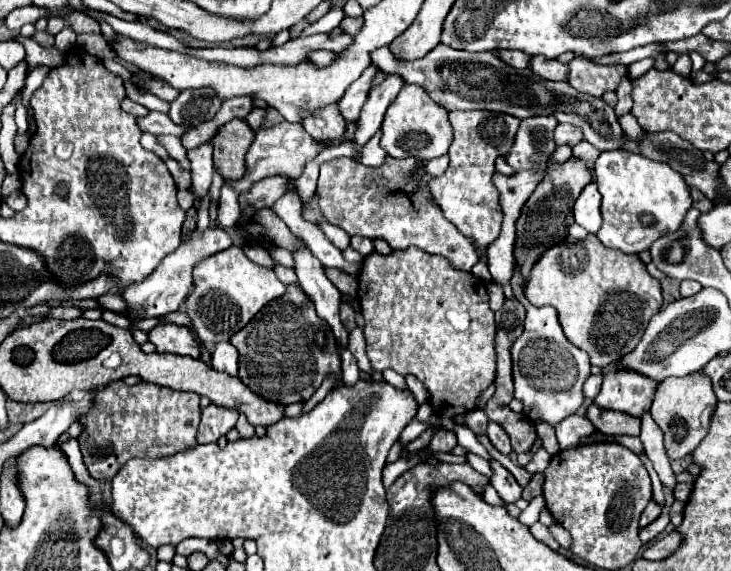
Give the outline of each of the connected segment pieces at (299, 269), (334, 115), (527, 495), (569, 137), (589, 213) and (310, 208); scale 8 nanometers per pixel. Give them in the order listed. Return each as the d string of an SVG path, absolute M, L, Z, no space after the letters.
M307 246L301 250L295 250L293 258L295 258L295 274L301 282L301 288L307 294L307 298L315 304L317 316L321 320L327 320L337 344L341 348L347 348L349 332L345 330L345 326L339 320L341 292L325 276L323 264L311 254L311 250Z
M331 104L327 108L317 110L315 114L303 118L303 128L311 134L311 138L327 148L339 146L345 140L345 120L337 108L337 104Z
M535 474L531 480L529 480L529 484L523 488L523 500L527 500L527 502L531 502L535 496L539 496L541 494L541 488L543 486L543 474Z
M559 124L555 128L555 144L561 146L561 144L569 144L569 146L575 146L583 140L583 134L579 132L579 128L575 128L573 124Z
M587 184L581 192L581 196L577 198L573 212L575 212L575 222L591 234L595 234L601 226L599 206L601 206L601 196L597 190L597 184Z
M317 192L313 194L313 198L309 202L303 204L303 218L309 220L311 224L321 224L323 222L323 214L319 212L319 196L317 196Z

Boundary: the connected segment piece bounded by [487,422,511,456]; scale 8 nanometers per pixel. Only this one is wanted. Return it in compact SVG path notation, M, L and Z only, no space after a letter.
M489 422L489 426L487 426L487 436L489 436L491 444L493 444L493 446L495 446L495 448L497 448L501 454L509 456L509 452L511 452L511 444L509 444L507 434L503 432L503 428L501 428L499 424Z

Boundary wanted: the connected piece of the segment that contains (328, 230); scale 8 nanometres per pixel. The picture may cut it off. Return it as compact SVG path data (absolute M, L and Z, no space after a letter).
M323 222L323 224L321 224L321 230L325 232L325 236L327 236L339 250L345 250L345 248L349 246L349 234L345 234L341 228Z

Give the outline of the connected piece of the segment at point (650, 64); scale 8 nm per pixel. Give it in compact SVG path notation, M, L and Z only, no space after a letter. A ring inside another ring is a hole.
M645 58L643 60L637 61L630 65L629 67L629 77L634 80L639 76L646 73L648 70L654 67L654 58Z

